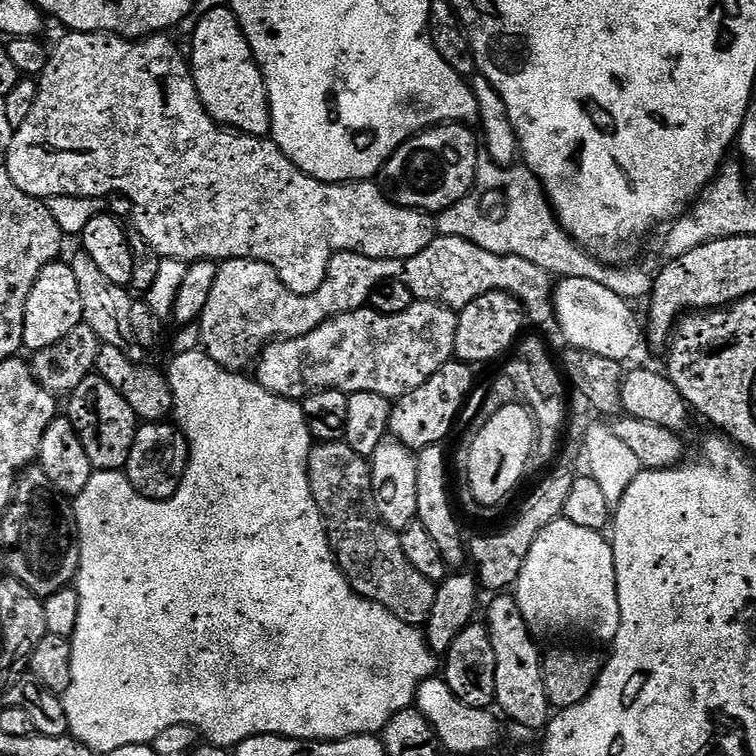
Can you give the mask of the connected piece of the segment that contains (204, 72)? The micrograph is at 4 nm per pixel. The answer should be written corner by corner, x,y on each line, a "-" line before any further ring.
228,6
210,10
210,14
196,21
196,29
190,33
190,40
192,76
196,80
196,89
204,109
221,126
248,132
252,136
267,137
272,130
268,91
236,13

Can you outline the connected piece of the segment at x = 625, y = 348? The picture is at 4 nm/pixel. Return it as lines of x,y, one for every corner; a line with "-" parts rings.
566,276
559,283
554,288
554,320
560,323
567,343
590,354
602,354
602,358
627,361
636,343
642,340
642,324
632,313
633,305
614,294
614,290
606,290
606,286
586,278

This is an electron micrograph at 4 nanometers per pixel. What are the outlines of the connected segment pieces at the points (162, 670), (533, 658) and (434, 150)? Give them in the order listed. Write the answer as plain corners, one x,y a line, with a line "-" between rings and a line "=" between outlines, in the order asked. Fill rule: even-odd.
207,351
176,352
166,375
172,387
174,420
188,437
188,469
180,488
166,500
143,496
120,470
93,471
86,490
75,497
76,529
80,532
80,569
74,587
80,595
78,622
71,634
70,686
62,699
68,732
93,753
109,754
130,744
150,744
166,726
189,724
207,743
235,749
252,736
288,736
292,740
345,740
348,736
383,733
386,722
403,708
413,707
418,686
437,671
438,656
428,647
419,627
402,622
390,610
359,596
336,563
336,553
324,529
324,515
316,505
308,481
308,455
314,443
303,403
263,388
259,380
224,368
=
496,594
491,599
486,623
494,646
495,707
501,708
514,723
524,728
543,729
550,719
550,705
544,685
542,648
535,644
534,634
511,595
=
464,122
433,124
432,127
410,137
406,143
399,144
396,152
384,163
382,169
382,184
387,195
404,208
418,208
429,214
439,214
445,208
459,202
472,188
476,180
476,167
482,159
482,148
478,143
477,133
472,133
468,128
471,127

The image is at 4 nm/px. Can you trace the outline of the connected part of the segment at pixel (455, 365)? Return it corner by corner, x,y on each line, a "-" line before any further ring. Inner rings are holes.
449,362
442,365
412,392
399,397
392,405
388,427
391,435
401,444
419,450
431,444
444,444
452,432
452,423
464,404
464,395
472,388
473,365
463,362

